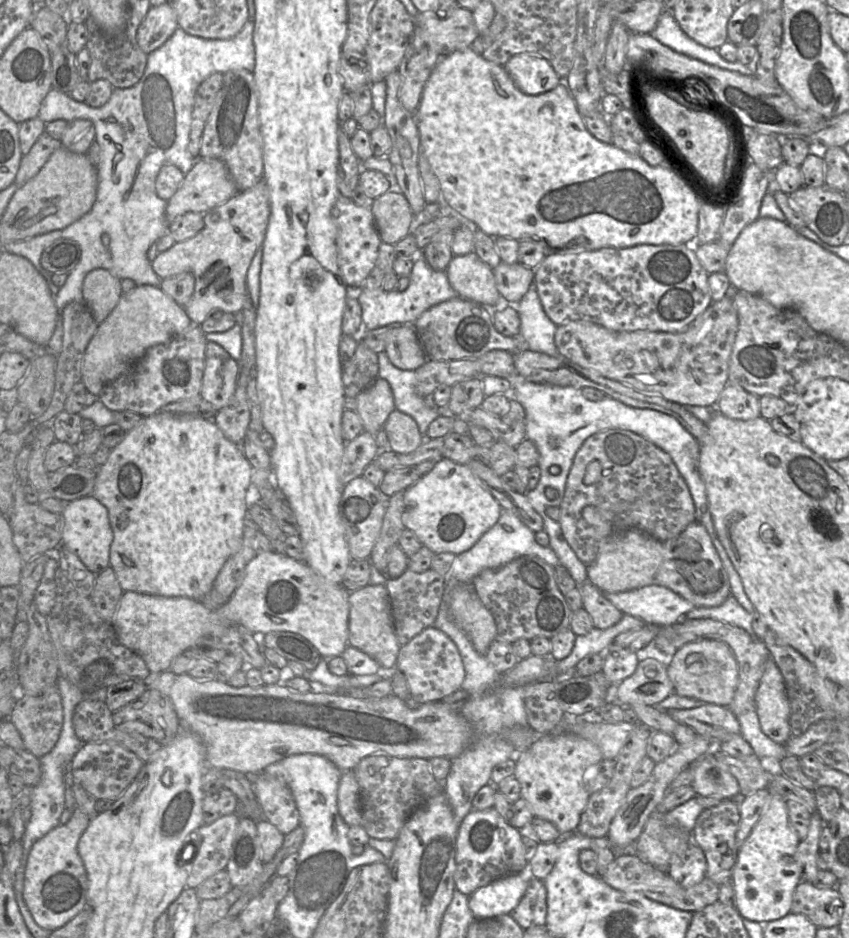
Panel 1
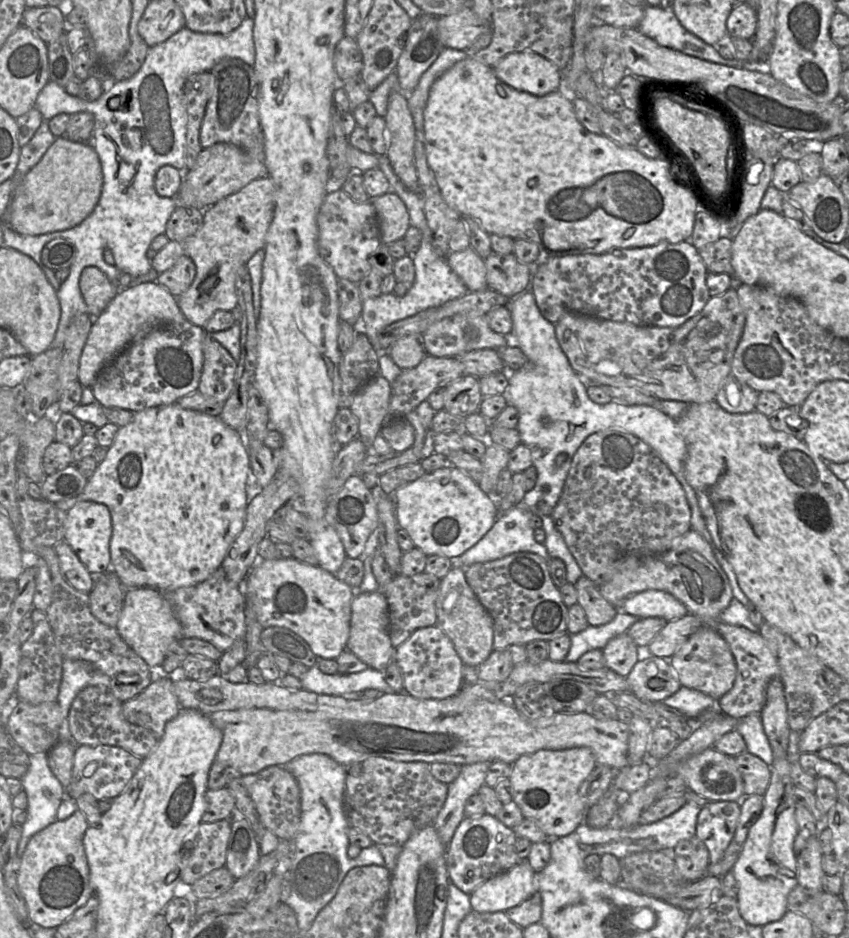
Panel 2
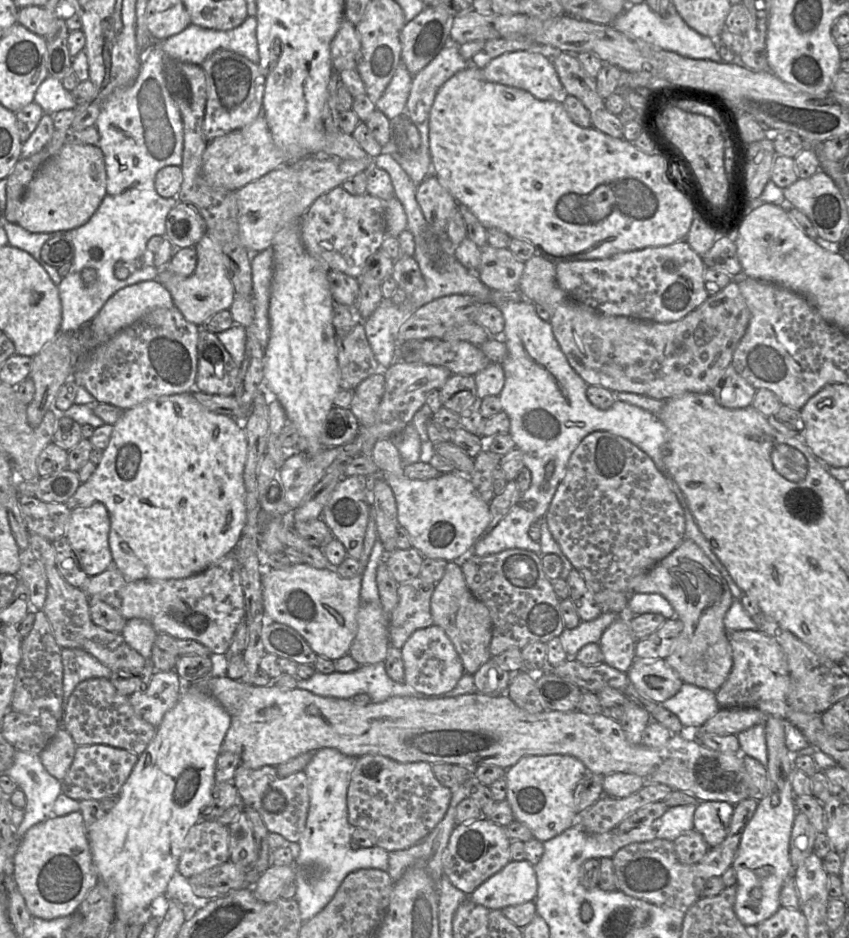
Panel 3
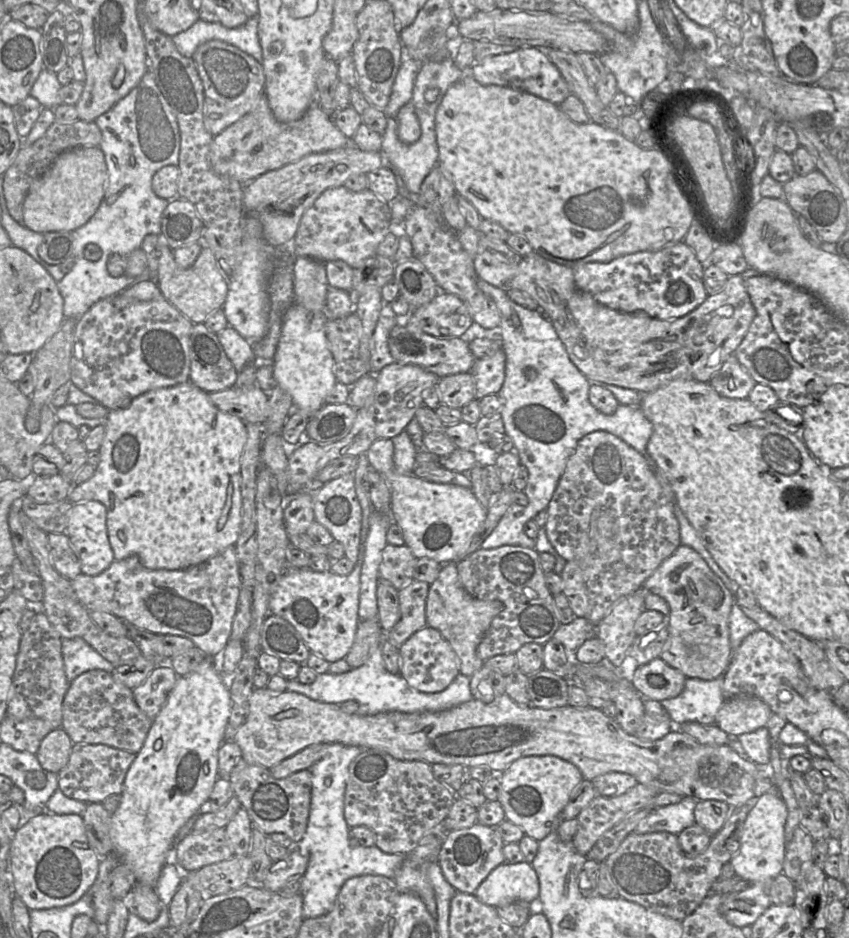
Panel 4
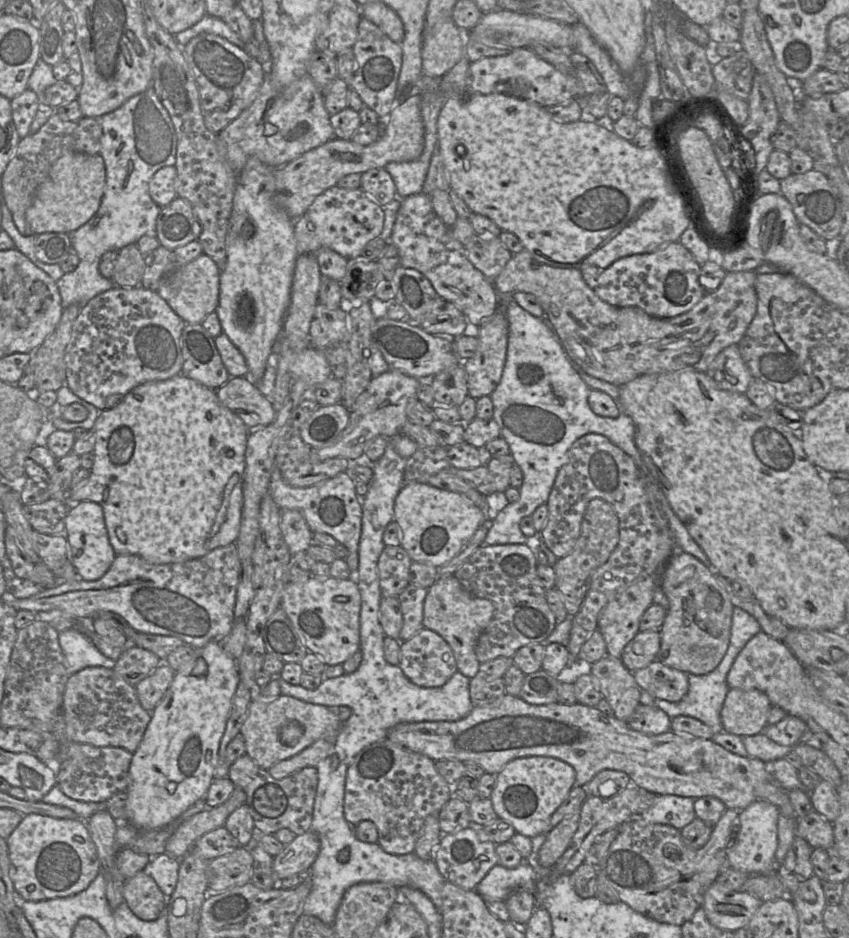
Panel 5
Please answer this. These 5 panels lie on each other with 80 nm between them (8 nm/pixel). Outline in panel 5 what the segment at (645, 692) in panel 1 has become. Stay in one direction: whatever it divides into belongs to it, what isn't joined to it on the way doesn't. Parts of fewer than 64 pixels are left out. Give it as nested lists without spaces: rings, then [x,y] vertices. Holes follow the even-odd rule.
[[[657,659],[647,667],[635,671],[634,678],[641,690],[655,699],[668,702],[680,701],[689,690],[686,673],[668,667]]]

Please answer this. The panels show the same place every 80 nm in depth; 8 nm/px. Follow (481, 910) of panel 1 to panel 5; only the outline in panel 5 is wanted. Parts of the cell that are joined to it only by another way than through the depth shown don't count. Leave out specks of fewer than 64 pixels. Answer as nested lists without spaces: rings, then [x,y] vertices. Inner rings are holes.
[[[526,862],[515,868],[506,868],[496,864],[478,883],[475,891],[486,900],[505,901],[517,889],[535,891],[538,876]]]

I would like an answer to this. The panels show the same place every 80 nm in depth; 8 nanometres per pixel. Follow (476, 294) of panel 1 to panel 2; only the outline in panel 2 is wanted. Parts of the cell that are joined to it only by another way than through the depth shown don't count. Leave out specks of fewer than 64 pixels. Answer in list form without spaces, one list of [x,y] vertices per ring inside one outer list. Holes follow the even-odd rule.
[[[471,246],[463,251],[450,252],[447,256],[447,263],[469,292],[488,288],[484,259]]]

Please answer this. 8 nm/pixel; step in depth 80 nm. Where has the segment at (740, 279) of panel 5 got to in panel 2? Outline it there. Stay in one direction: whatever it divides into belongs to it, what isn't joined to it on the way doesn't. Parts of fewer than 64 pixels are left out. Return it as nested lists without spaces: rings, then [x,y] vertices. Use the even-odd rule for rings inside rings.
[[[729,288],[719,296],[710,297],[698,314],[678,327],[637,326],[567,313],[555,324],[555,335],[571,367],[587,384],[632,387],[658,400],[702,404],[715,400],[721,383],[731,373],[744,325],[745,312],[737,291]]]

